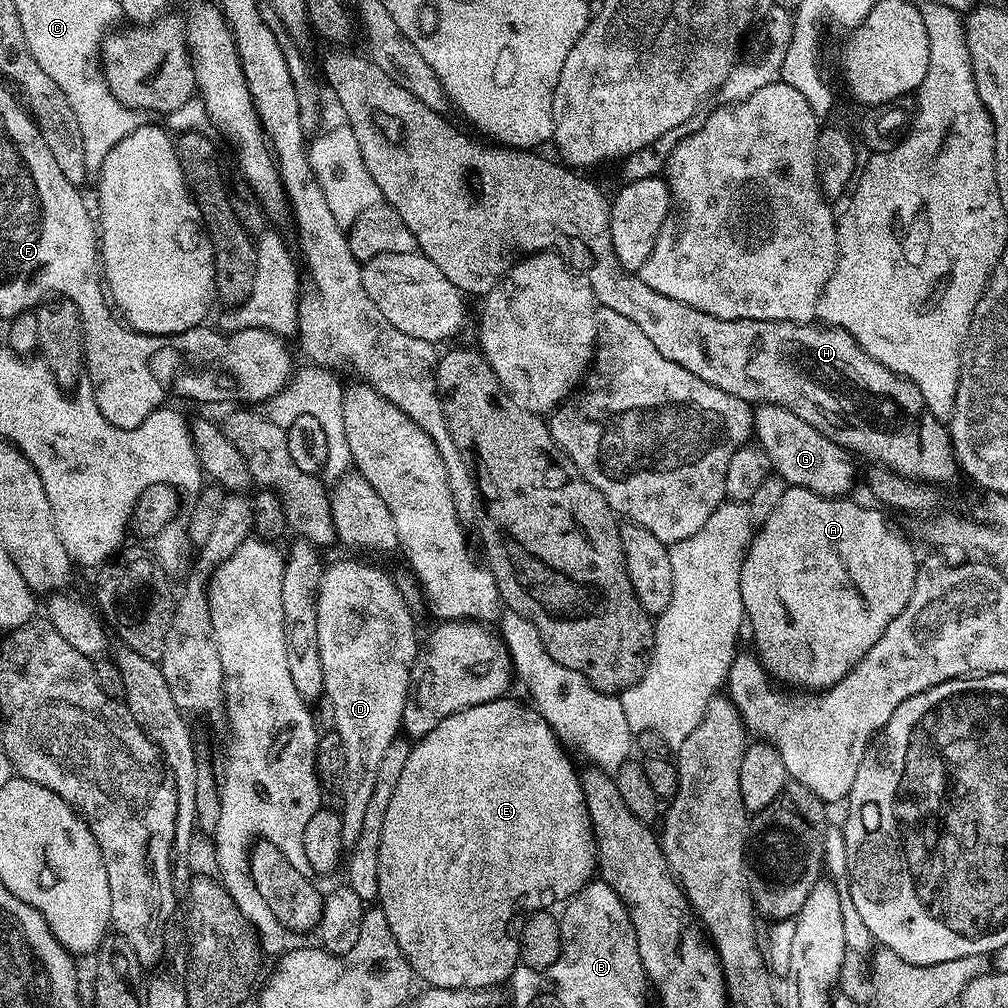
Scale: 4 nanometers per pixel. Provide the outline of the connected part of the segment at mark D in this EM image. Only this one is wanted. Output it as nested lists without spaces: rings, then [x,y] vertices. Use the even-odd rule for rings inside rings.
[[[340,560],[337,564],[329,563],[325,567],[322,578],[320,579],[320,589],[318,590],[318,654],[322,654],[322,678],[324,679],[324,696],[328,704],[332,707],[332,720],[336,723],[336,736],[344,743],[344,777],[340,780],[340,804],[338,803],[338,811],[340,813],[340,822],[342,824],[342,842],[345,849],[352,849],[358,842],[358,834],[362,834],[362,818],[366,815],[366,805],[370,802],[370,794],[374,794],[374,782],[378,782],[378,774],[380,773],[380,763],[382,758],[386,758],[386,750],[390,750],[390,746],[398,739],[402,732],[402,725],[400,719],[404,713],[404,707],[408,701],[408,691],[412,688],[412,667],[416,665],[416,658],[418,655],[418,644],[416,648],[416,620],[412,617],[413,609],[410,607],[407,600],[404,599],[404,595],[400,593],[400,589],[394,580],[390,580],[386,573],[382,572],[378,568],[370,568],[366,564],[355,564],[352,560]]]

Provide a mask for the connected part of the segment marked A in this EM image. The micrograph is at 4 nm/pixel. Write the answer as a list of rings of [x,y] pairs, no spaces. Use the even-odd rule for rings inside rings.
[[[789,486],[782,502],[778,502],[778,510],[753,535],[742,562],[742,602],[750,628],[752,624],[758,659],[773,681],[796,690],[834,687],[882,638],[886,626],[906,610],[906,602],[914,594],[916,552],[883,516],[885,513],[876,508],[863,508],[852,498],[819,496]]]

